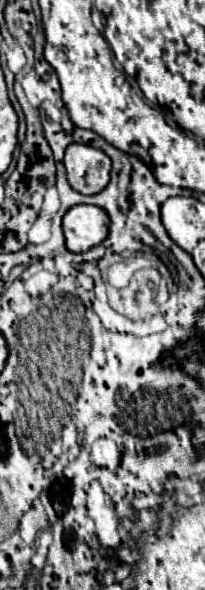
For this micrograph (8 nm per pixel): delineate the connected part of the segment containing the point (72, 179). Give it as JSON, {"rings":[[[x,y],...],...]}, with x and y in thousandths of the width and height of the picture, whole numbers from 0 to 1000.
{"rings":[[[341,244],[312,281],[332,312],[390,329],[478,329],[537,308],[537,268],[429,244]]]}

